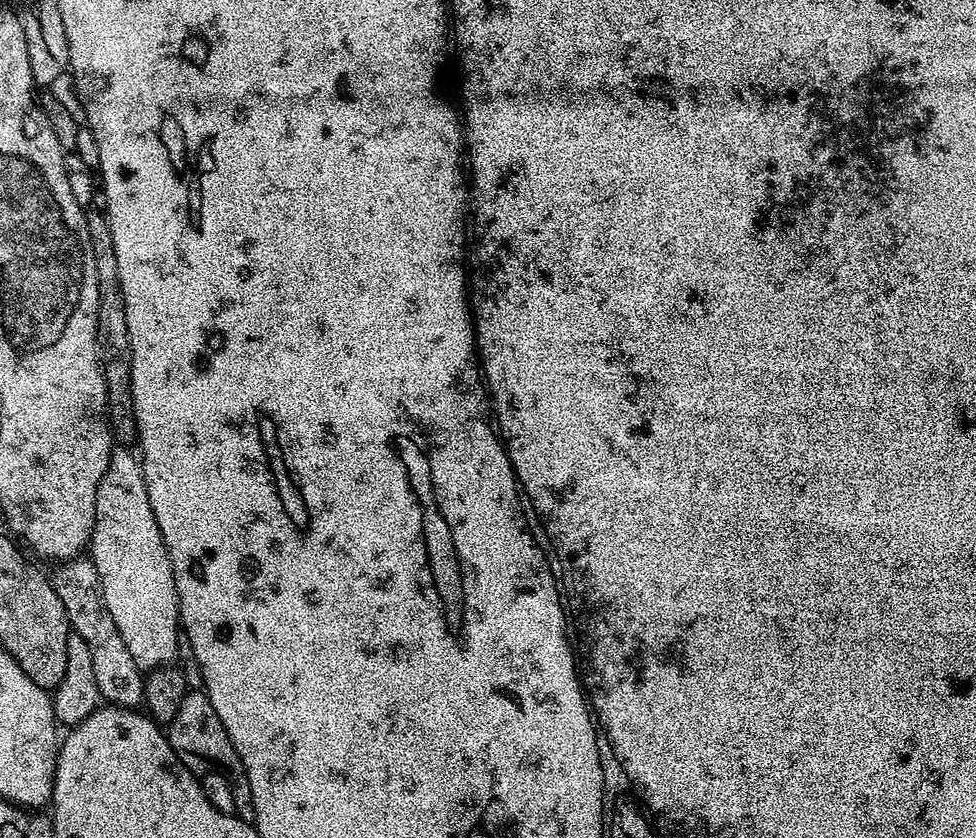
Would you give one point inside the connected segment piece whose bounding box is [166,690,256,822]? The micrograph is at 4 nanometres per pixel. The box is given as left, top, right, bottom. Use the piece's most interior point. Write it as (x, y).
(197, 731)

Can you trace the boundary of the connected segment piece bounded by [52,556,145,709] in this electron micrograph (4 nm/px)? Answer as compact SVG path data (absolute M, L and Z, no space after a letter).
M84 556L65 561L57 568L59 569L55 574L52 574L55 592L66 606L71 631L80 636L90 649L94 661L94 678L98 681L101 697L109 705L118 708L139 709L144 702L145 673L138 666L134 654L130 654L126 642L122 642L122 634L118 634L118 626L106 608L97 568L93 566L91 559Z

